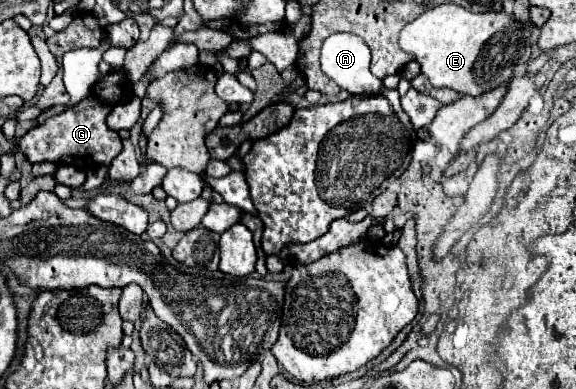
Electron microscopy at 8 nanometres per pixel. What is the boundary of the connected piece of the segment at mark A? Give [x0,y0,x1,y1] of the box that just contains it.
[322,33,382,95]

